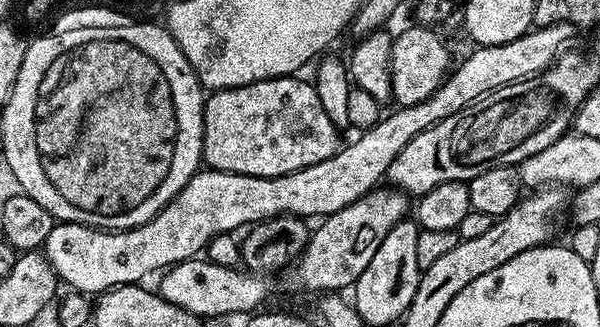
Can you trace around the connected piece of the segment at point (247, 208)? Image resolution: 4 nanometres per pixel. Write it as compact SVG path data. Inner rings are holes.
M565 21L555 23L549 27L538 27L529 30L528 34L518 37L509 43L494 45L493 47L477 46L460 64L455 64L454 70L445 79L444 83L426 101L409 107L397 106L392 116L381 118L379 123L368 128L367 131L357 134L353 143L345 142L339 151L336 151L326 161L318 161L309 167L298 169L294 173L286 173L278 177L258 177L257 175L239 175L229 171L213 171L201 169L197 171L188 184L186 184L170 202L161 209L150 221L141 227L131 227L128 231L106 231L94 227L87 227L84 223L57 222L50 229L47 241L42 248L52 272L56 274L61 284L69 283L71 290L83 293L89 297L99 296L101 293L111 291L114 287L136 285L147 277L151 271L163 272L165 269L181 263L187 259L197 258L200 251L215 235L224 235L235 227L247 228L265 219L276 219L281 216L309 217L318 215L325 217L346 209L350 204L358 201L377 186L379 179L383 180L388 173L388 166L394 157L408 142L422 129L466 109L471 103L476 103L484 95L502 89L506 85L516 83L519 79L531 79L533 75L540 74L556 62L558 56L569 46L574 27Z

